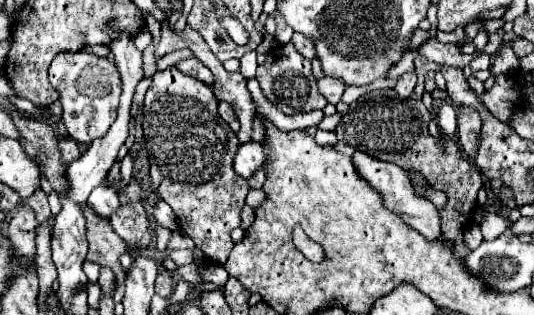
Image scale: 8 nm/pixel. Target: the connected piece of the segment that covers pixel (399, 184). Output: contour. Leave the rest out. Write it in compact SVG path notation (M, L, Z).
M356 151L352 155L352 163L358 171L358 175L370 183L384 199L384 205L394 211L396 215L400 215L404 219L404 223L408 223L412 229L416 229L418 233L422 233L428 241L438 241L442 239L442 231L440 231L440 215L438 215L438 209L434 207L432 201L424 199L424 197L418 197L408 181L408 175L402 167L398 165L392 165L392 163L386 163L386 161L380 161L380 159L374 159L374 157L368 157L360 151Z

